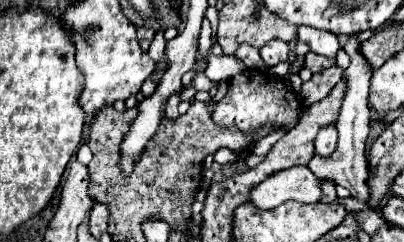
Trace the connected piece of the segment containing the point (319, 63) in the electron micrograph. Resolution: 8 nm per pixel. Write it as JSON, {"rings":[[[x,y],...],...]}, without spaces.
{"rings":[[[309,52],[309,54],[305,56],[305,66],[307,66],[311,72],[325,70],[325,68],[329,68],[329,66],[333,66],[333,64],[335,64],[335,60],[331,60],[331,58],[323,58],[323,56],[317,56],[317,54],[313,54],[313,52]]]}

